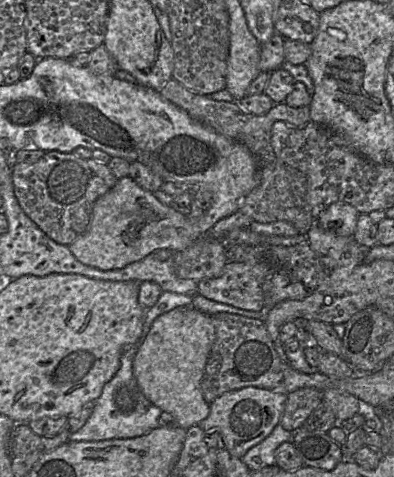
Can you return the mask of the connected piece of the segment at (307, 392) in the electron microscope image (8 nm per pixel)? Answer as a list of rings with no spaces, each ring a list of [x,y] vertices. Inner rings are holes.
[[[301,388],[287,394],[280,425],[288,431],[298,430],[323,401],[323,392],[316,388]]]

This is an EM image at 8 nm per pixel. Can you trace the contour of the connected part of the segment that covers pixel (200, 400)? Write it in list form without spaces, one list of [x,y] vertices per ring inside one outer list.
[[[192,305],[180,306],[153,321],[134,356],[133,373],[143,395],[161,411],[173,415],[183,429],[198,425],[209,415],[201,380],[214,341],[211,316]]]

